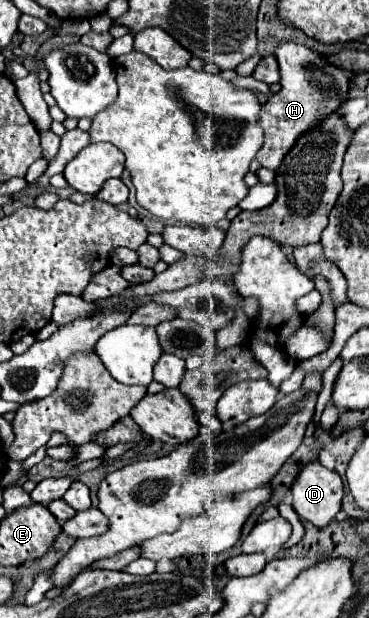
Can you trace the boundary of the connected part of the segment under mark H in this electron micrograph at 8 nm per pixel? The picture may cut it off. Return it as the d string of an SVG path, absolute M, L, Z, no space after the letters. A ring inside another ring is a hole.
M282 43L276 49L276 59L280 65L280 85L282 89L268 97L268 101L260 109L260 127L264 129L264 145L258 151L256 159L266 169L278 169L296 137L308 133L316 125L320 125L322 117L338 115L340 107L350 91L352 75L344 69L338 69L322 59L320 53L310 51L298 43Z

